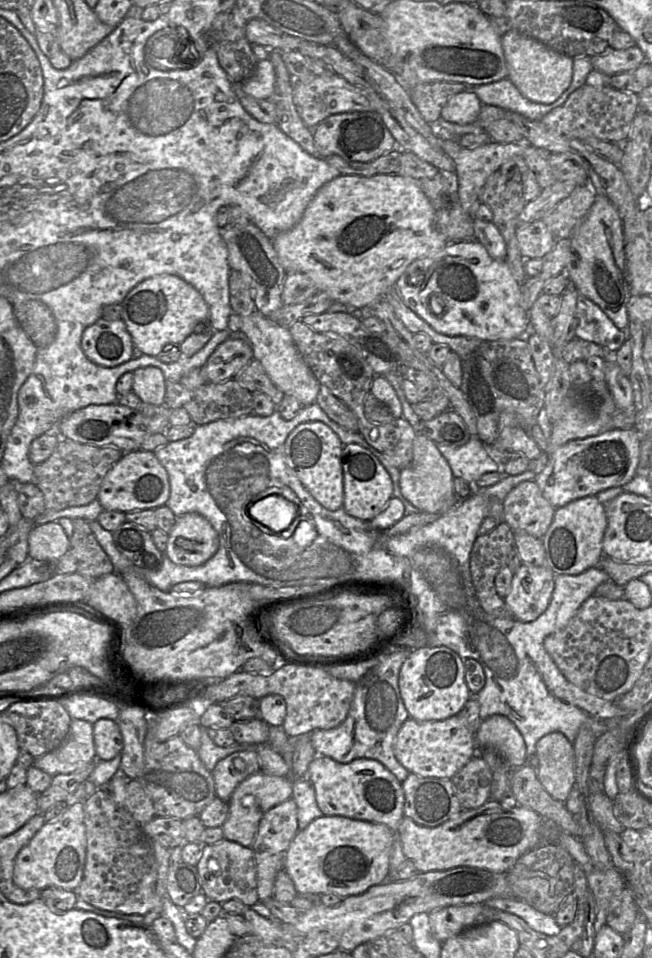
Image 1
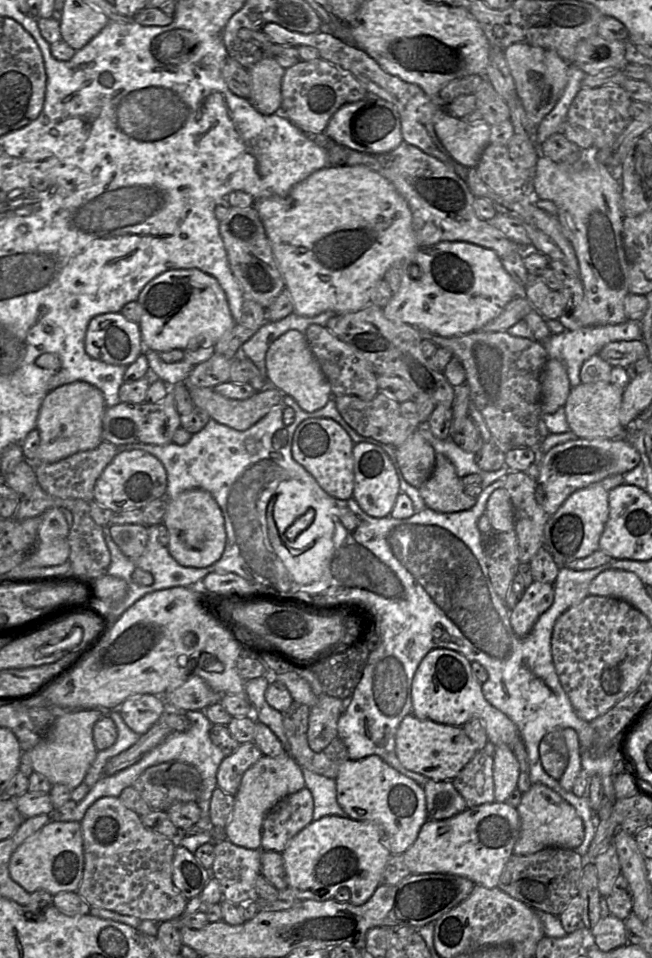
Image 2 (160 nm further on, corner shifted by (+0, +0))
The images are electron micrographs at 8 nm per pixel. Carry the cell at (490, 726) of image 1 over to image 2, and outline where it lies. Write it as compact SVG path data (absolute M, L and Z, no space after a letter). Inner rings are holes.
M445 648L431 650L420 662L412 680L412 714L422 720L458 727L469 719L478 718L484 724L489 742L495 746L512 746L521 739L517 726L485 699L482 684L473 675L470 664L456 651Z

